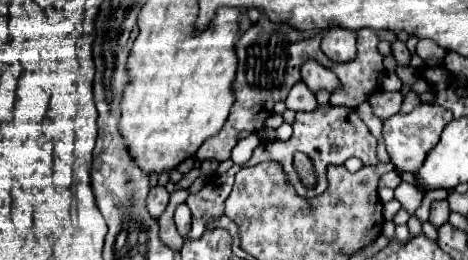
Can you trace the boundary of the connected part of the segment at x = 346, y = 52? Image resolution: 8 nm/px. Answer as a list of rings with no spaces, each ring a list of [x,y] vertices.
[[[330,26],[322,32],[322,50],[330,60],[346,62],[356,56],[356,32],[342,28],[342,26]]]

